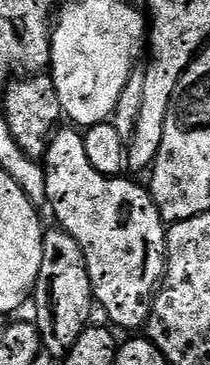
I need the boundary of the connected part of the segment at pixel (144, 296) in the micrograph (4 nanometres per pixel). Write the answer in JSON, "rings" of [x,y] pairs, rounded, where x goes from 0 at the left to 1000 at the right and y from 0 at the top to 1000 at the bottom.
{"rings":[[[314,342],[262,359],[238,381],[210,438],[219,471],[219,551],[233,575],[257,575],[252,605],[281,625],[324,636],[376,663],[400,693],[419,753],[433,762],[448,827],[505,849],[519,882],[548,899],[586,896],[600,912],[638,912],[690,899],[733,860],[733,816],[790,756],[790,636],[762,584],[733,559],[733,542],[690,510],[657,501],[576,501],[562,485],[457,474],[419,419],[400,408],[400,367],[348,345]]]}

